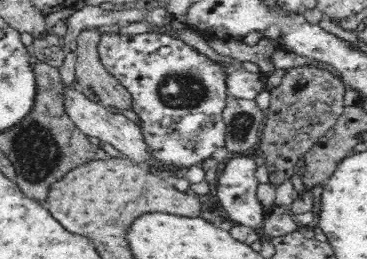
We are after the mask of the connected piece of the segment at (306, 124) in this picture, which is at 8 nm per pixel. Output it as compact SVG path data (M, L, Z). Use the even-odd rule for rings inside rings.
M315 65L291 67L286 71L280 84L269 89L270 107L258 145L264 155L261 163L269 172L269 184L275 188L291 180L297 161L334 126L345 107L346 89L339 76Z

